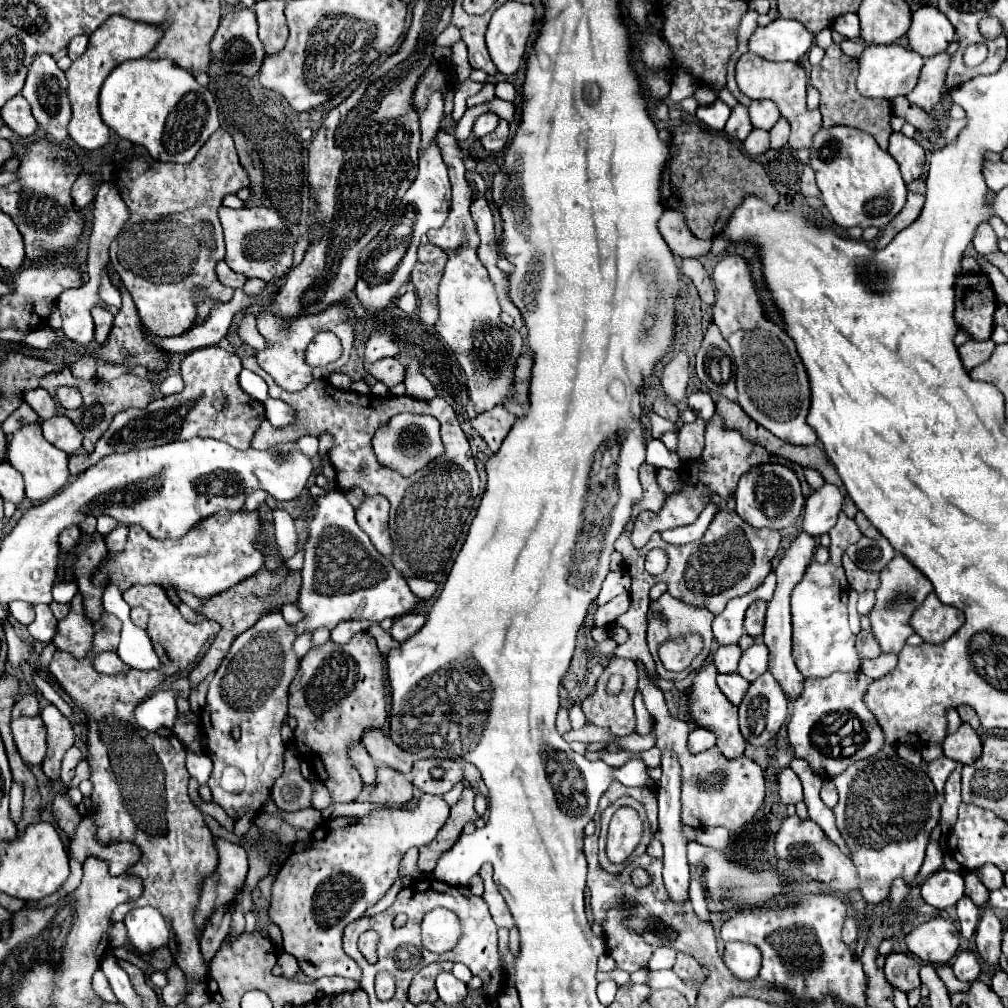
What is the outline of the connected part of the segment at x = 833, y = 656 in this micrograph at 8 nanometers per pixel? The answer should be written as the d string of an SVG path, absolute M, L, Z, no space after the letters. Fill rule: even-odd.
M841 511L838 524L828 534L830 560L826 564L810 562L804 578L796 584L792 592L792 654L804 678L826 678L834 672L856 672L860 668L860 658L854 648L856 636L850 632L848 626L848 582L842 568L842 554L850 544L858 542L862 533L858 530L856 522Z

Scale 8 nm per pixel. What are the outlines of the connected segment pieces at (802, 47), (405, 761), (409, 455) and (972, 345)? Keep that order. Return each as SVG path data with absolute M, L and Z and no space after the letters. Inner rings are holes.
M776 18L768 26L758 26L748 42L750 52L776 62L798 62L808 54L814 42L814 32L796 20Z
M370 728L362 734L362 744L368 750L368 754L378 764L386 764L390 768L398 768L400 772L408 774L414 762L414 756L400 746L396 746L388 734L384 734L382 728Z
M398 414L394 416L386 428L380 428L374 436L374 452L378 456L378 460L382 464L390 464L390 468L402 472L404 476L414 474L416 470L420 470L422 466L426 466L428 460L444 454L444 444L440 440L440 422L432 416L420 416L420 414ZM404 436L408 436L408 440L420 442L420 444L428 444L428 450L404 450Z
M968 340L966 344L962 344L958 348L960 352L960 358L962 358L962 364L966 370L972 370L976 368L978 364L982 364L986 358L990 358L992 350L994 350L994 342L992 340L986 340L986 342L978 342L978 340Z

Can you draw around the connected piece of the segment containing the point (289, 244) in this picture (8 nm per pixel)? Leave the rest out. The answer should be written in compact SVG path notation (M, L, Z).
M222 206L220 208L220 222L224 228L226 240L226 258L224 262L234 270L248 278L260 278L264 282L278 278L292 266L292 248L296 238L286 232L282 218L272 208L242 208L232 210Z

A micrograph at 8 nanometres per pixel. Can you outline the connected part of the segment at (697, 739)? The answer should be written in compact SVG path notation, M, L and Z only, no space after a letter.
M694 728L688 736L688 750L692 754L704 752L708 748L712 748L716 744L716 736L712 732L708 732L706 728Z

